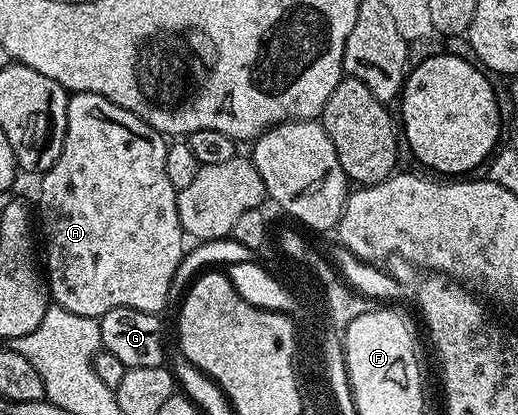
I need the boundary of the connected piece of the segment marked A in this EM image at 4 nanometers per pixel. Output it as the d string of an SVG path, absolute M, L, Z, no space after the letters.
M76 92L69 94L69 103L67 104L67 132L63 140L63 152L59 152L59 160L55 160L55 164L45 174L40 175L41 182L41 218L39 214L39 230L45 233L45 262L43 258L43 270L47 275L47 294L56 305L67 308L67 312L75 312L75 316L87 316L88 318L96 318L100 320L104 314L111 312L111 308L135 308L139 312L147 312L148 314L160 315L161 309L171 302L169 289L172 284L172 277L175 276L175 270L179 268L179 264L187 251L187 235L179 224L179 208L177 207L176 188L171 184L171 180L167 180L167 142L155 128L151 128L151 124L147 124L139 116L135 116L131 112L127 112L127 108L119 108L119 104L111 104L111 100L107 100L98 94L78 94Z

